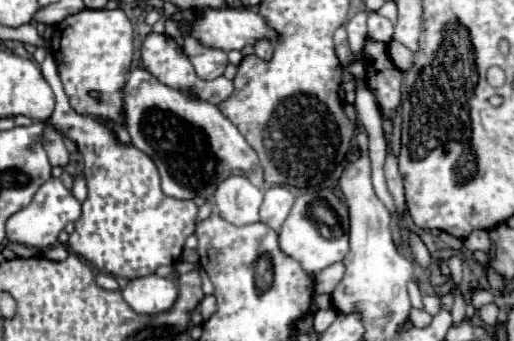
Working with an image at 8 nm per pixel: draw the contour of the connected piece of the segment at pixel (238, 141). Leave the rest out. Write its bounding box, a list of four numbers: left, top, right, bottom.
[123,68,263,198]

